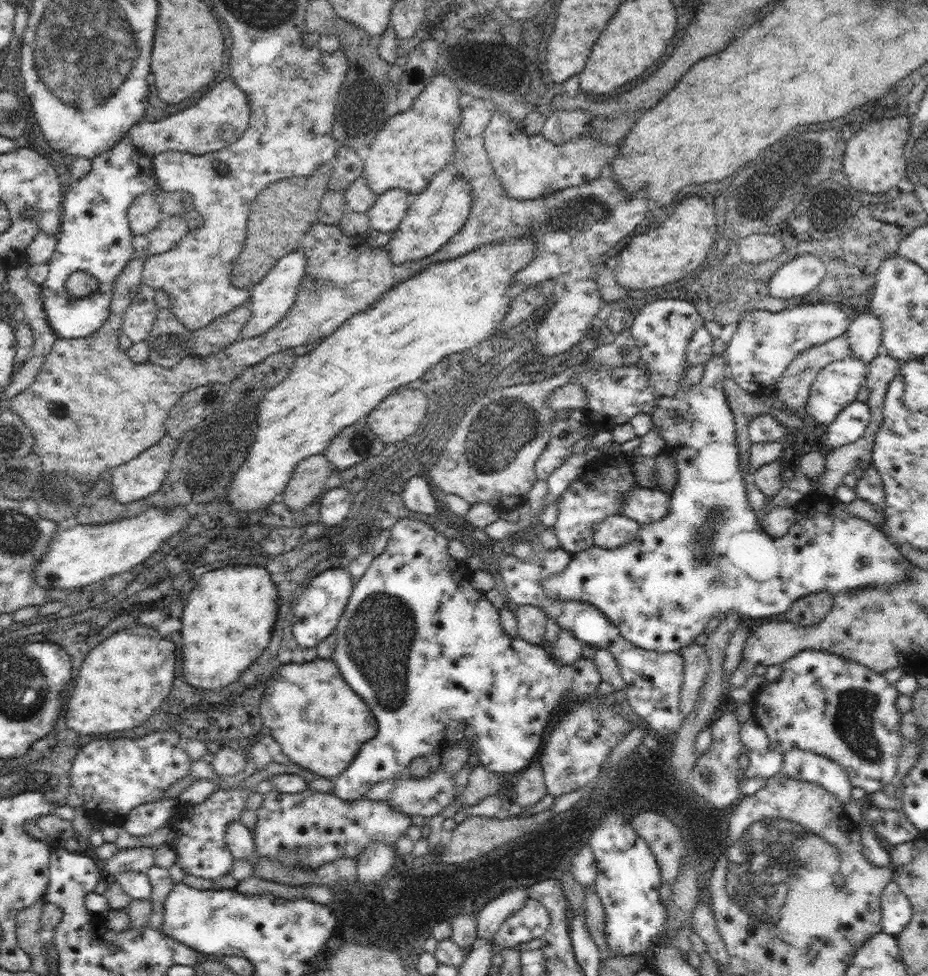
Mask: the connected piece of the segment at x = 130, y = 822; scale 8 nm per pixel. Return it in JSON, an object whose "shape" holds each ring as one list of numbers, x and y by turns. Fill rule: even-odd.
{"shape":[[178,799,141,804,126,815,124,829,136,838,147,837,168,824,178,811]]}

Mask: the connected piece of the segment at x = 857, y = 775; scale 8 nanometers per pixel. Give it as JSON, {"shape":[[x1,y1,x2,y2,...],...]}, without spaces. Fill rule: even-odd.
{"shape":[[810,648,801,650,783,662,781,667,781,676,775,682,766,683,750,704,752,718,766,732,769,747,782,755,792,749,800,749,826,756,844,768,853,787,862,788,868,794,893,783,903,746,900,726,903,718,908,716,896,710,898,694,895,685,887,682,884,675,853,660]]}

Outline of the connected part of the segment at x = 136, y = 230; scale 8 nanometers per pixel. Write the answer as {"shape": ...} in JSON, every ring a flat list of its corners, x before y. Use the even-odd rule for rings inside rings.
{"shape":[[151,192,140,194,128,210,128,221,133,235,147,235,161,222,161,205]]}

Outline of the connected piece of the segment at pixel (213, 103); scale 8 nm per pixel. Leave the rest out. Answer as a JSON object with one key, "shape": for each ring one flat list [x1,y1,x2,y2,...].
{"shape":[[232,78,216,84,214,90,210,90,197,104,198,106,190,106,159,121,142,120,127,132,127,136,135,147,151,159,164,151,180,151,193,155,219,152,233,145,246,132,251,108,246,94,234,84]]}

